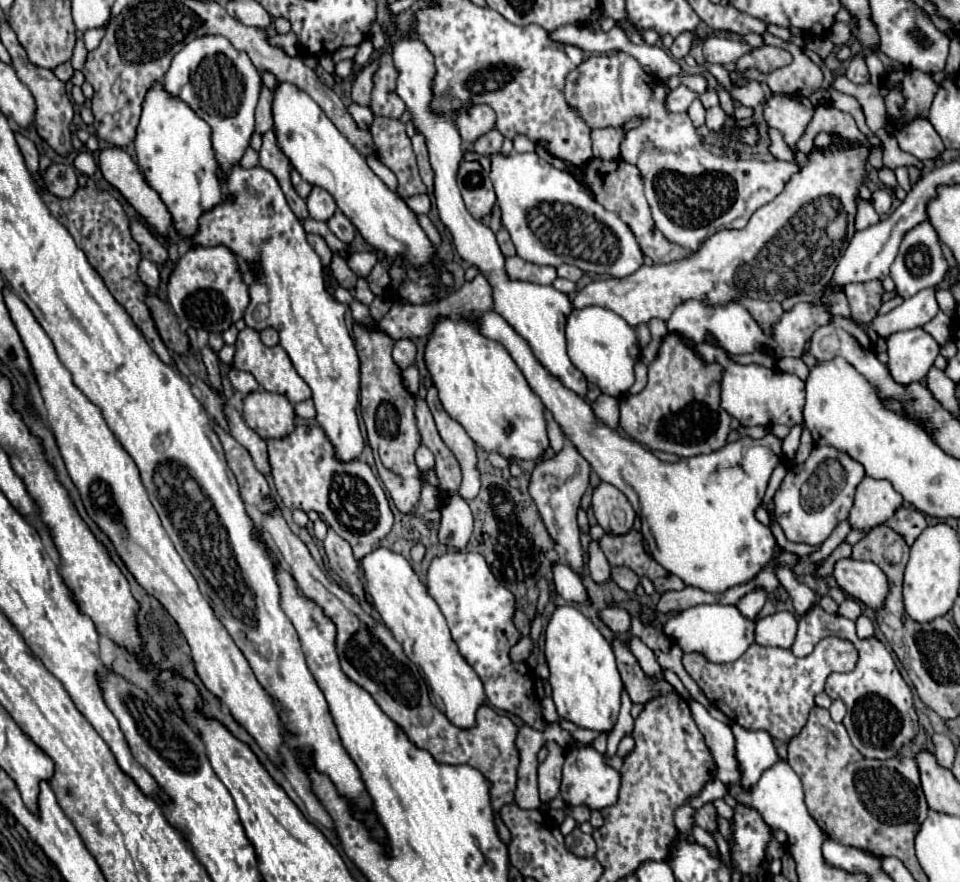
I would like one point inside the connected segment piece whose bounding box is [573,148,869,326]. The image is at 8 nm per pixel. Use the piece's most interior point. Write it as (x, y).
(790, 246)

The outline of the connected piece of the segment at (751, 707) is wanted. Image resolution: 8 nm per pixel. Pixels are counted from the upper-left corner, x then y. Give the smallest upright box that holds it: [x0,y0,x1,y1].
[683,636,857,740]

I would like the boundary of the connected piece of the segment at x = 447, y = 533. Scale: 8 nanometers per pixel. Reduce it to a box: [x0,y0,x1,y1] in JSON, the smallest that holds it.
[439,496,473,550]

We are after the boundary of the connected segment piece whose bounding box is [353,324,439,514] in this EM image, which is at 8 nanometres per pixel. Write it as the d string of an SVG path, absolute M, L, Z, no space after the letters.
M359 324L353 326L355 334L355 348L361 360L361 416L367 430L367 442L373 450L377 472L381 482L385 484L387 492L391 494L393 504L403 514L413 514L415 506L421 498L423 484L433 484L439 492L439 482L435 470L421 472L415 464L415 450L421 444L421 436L417 430L417 418L415 418L415 398L405 388L403 376L399 366L391 358L393 340L381 332L381 330L367 330Z

